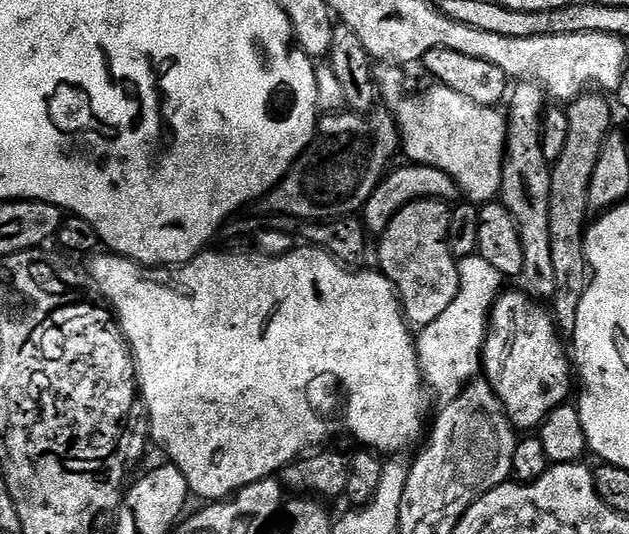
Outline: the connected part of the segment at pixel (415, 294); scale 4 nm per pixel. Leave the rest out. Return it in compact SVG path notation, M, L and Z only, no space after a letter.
M411 202L393 216L378 239L378 269L395 285L408 327L433 324L433 320L453 304L453 296L459 291L459 263L447 243L451 212L452 207L445 202Z

